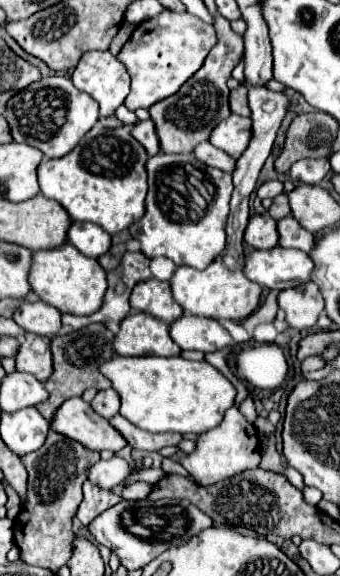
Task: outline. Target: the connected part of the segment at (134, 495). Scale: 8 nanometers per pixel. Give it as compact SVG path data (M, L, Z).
M137 482L137 484L131 484L131 486L123 488L123 490L121 490L121 498L125 498L125 500L143 500L143 498L149 496L151 488L153 488L151 484Z

